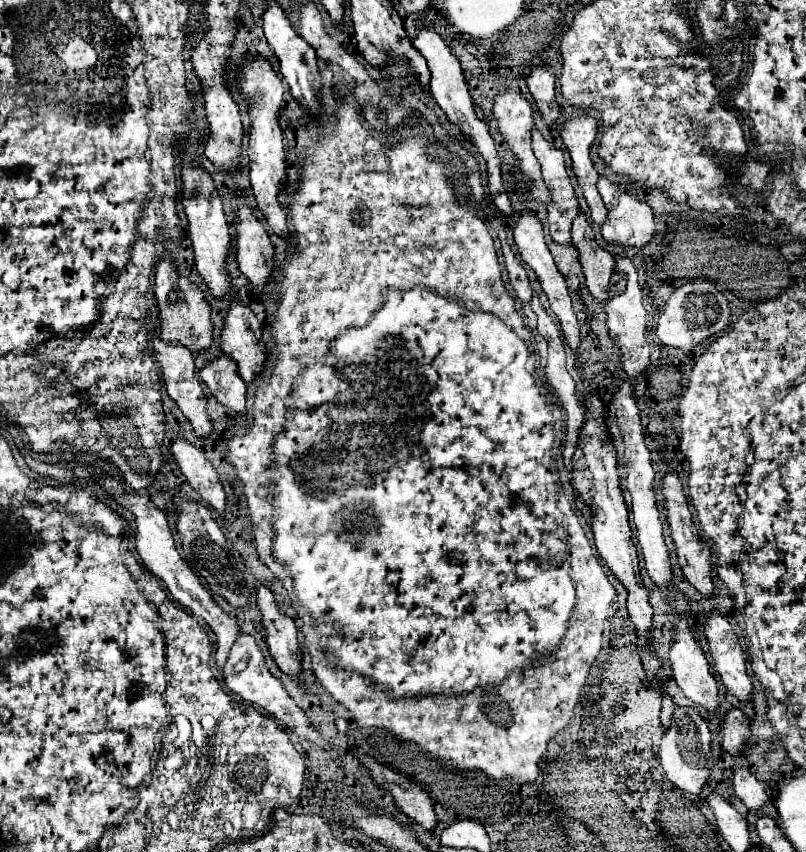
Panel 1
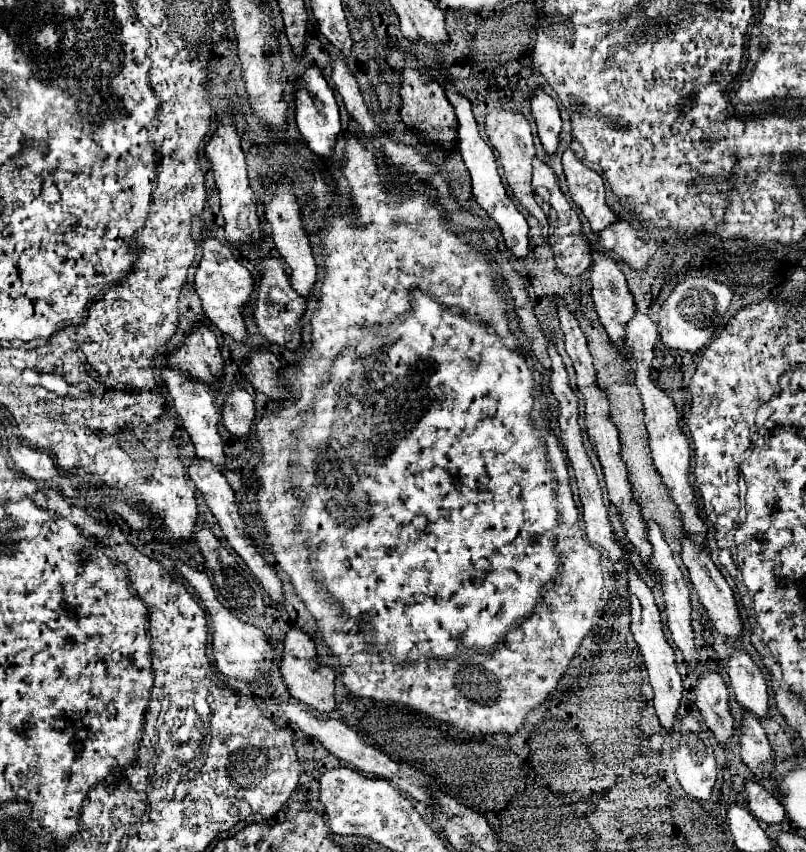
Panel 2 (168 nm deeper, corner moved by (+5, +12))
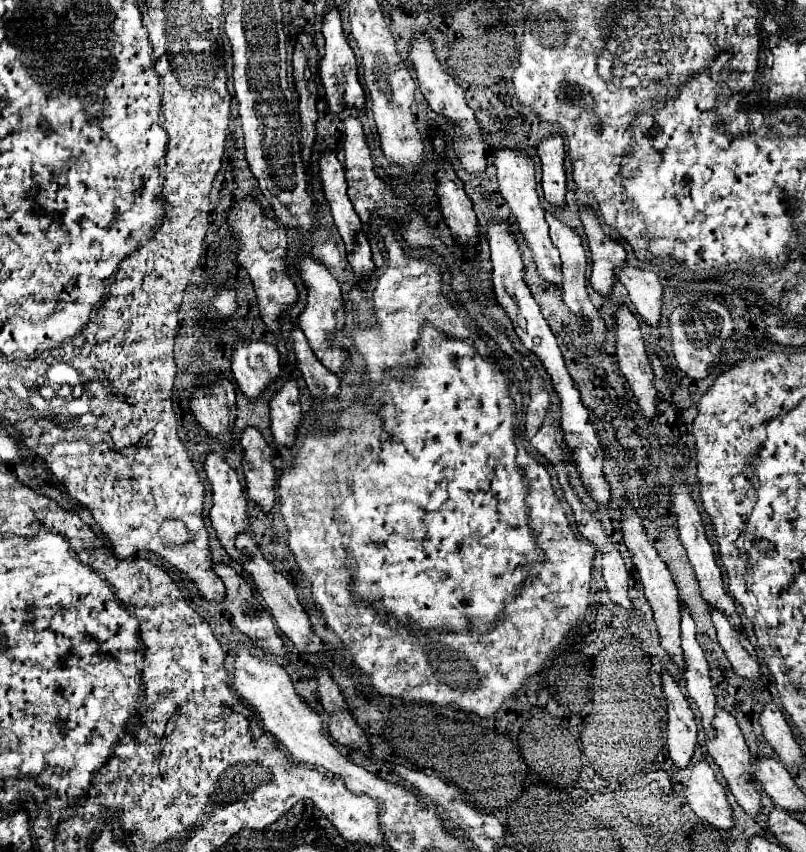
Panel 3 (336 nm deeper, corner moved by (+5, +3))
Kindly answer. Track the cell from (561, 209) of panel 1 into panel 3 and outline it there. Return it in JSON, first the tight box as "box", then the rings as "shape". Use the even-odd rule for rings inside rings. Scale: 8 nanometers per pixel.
{"box":[547,213,605,347],"shape":[[[547,213],[547,223],[549,223],[549,235],[551,235],[551,241],[553,245],[559,249],[561,253],[561,261],[563,261],[563,301],[565,305],[579,317],[583,319],[589,319],[589,329],[591,329],[591,341],[595,345],[601,347],[603,339],[605,339],[605,323],[603,319],[599,317],[597,309],[593,307],[593,303],[589,301],[587,297],[587,285],[585,285],[585,269],[587,269],[587,257],[585,257],[585,249],[581,245],[581,237],[575,233],[575,229],[563,225],[559,219],[555,219],[551,213]]]}

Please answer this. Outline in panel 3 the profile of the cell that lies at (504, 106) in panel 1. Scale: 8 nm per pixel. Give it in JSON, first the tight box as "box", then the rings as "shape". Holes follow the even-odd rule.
{"box":[493,147,561,285],"shape":[[[493,147],[493,157],[495,157],[495,167],[497,167],[497,181],[499,181],[499,193],[511,207],[513,215],[517,217],[519,231],[529,243],[529,249],[533,251],[533,259],[537,265],[539,275],[555,285],[561,285],[561,261],[559,261],[559,251],[549,239],[549,227],[545,221],[545,211],[539,205],[537,189],[535,189],[535,163],[531,161],[529,155],[525,155],[519,149],[509,149],[509,147]]]}

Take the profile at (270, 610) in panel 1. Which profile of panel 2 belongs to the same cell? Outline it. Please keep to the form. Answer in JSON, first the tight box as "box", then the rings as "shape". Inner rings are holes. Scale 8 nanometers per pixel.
{"box":[281,630,337,714],"shape":[[[289,630],[287,632],[285,656],[281,662],[281,674],[283,674],[287,688],[295,700],[315,708],[321,714],[335,710],[335,696],[333,694],[335,694],[335,676],[337,674],[331,666],[319,664],[313,640],[307,634],[303,634],[301,630]]]}

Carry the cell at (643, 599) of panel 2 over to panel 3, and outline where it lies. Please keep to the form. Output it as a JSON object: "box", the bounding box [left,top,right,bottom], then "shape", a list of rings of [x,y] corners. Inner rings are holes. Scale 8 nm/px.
{"box":[661,673,697,767],"shape":[[[661,673],[663,695],[667,699],[667,749],[677,767],[687,767],[697,741],[697,725],[687,697],[681,693],[671,673]]]}

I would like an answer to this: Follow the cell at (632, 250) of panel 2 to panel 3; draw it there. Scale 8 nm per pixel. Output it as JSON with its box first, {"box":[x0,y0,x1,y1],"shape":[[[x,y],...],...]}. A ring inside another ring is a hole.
{"box":[615,265,663,325],"shape":[[[621,265],[615,269],[617,279],[627,287],[629,299],[635,307],[635,311],[649,323],[657,325],[661,315],[661,299],[663,299],[663,287],[659,283],[659,277],[649,269],[639,269],[635,265]]]}

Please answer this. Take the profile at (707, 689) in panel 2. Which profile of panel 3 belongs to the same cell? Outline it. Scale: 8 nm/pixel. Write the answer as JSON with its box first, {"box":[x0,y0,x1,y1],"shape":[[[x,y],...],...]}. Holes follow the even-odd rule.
{"box":[707,709,761,815],"shape":[[[717,709],[717,715],[713,717],[713,729],[715,729],[715,737],[707,739],[707,751],[713,757],[713,761],[717,763],[717,767],[721,769],[723,777],[729,783],[731,793],[735,795],[737,803],[749,813],[749,815],[759,815],[761,811],[761,795],[753,785],[753,767],[751,767],[751,755],[749,755],[749,747],[743,739],[743,733],[735,721],[735,717],[731,713],[727,713],[725,709]]]}

